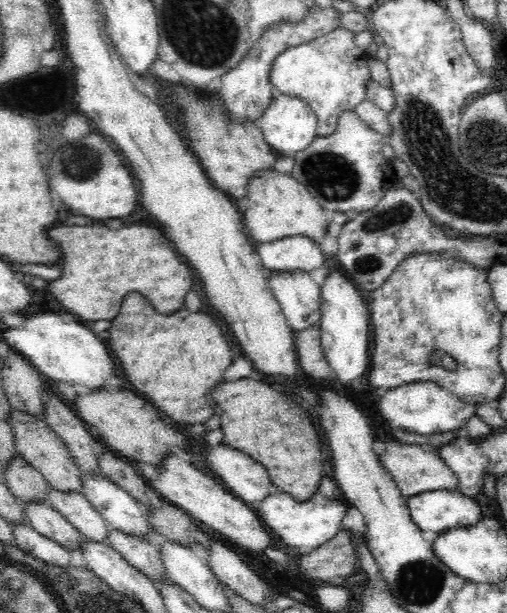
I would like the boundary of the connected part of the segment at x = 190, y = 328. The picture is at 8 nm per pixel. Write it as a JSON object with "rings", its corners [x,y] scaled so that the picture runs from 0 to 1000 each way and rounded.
{"rings":[[[252,478],[245,485],[241,504],[217,530],[213,569],[264,638],[292,648],[327,682],[355,693],[406,690],[414,684],[422,661],[406,648],[410,635],[438,618],[458,592],[450,550],[414,514],[367,504],[316,514],[276,478]]]}

